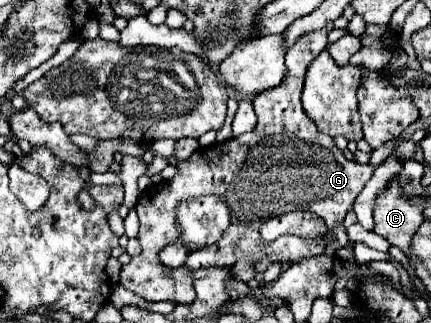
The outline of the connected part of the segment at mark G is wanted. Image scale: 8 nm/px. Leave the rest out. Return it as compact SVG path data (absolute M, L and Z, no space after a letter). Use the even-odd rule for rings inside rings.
M333 21L319 31L313 31L305 37L299 37L295 45L287 51L287 79L277 87L265 93L257 93L253 97L253 105L257 111L257 125L253 131L233 137L223 143L215 143L211 147L199 147L187 161L181 161L179 173L169 179L145 189L141 199L135 205L139 215L139 241L143 251L137 257L131 257L127 265L121 267L119 283L141 295L147 301L177 301L191 303L195 299L195 291L191 285L189 269L201 269L211 265L233 265L237 259L263 259L271 257L271 261L299 261L301 257L321 255L327 245L333 243L331 231L339 225L347 211L353 207L355 197L363 189L363 185L373 175L373 165L359 165L345 159L343 151L335 145L333 137L321 133L301 105L303 79L309 63L327 47L327 35L333 29ZM271 137L295 137L299 141L267 141ZM201 195L217 195L223 199L231 213L231 225L223 231L221 239L213 245L193 251L185 269L169 271L157 259L159 251L177 241L181 235L181 225L177 221L177 205L189 197ZM291 211L313 211L317 213L325 225L327 235L319 239L301 239L301 237L279 237L271 243L263 241L259 235L259 227L275 215L291 213Z

